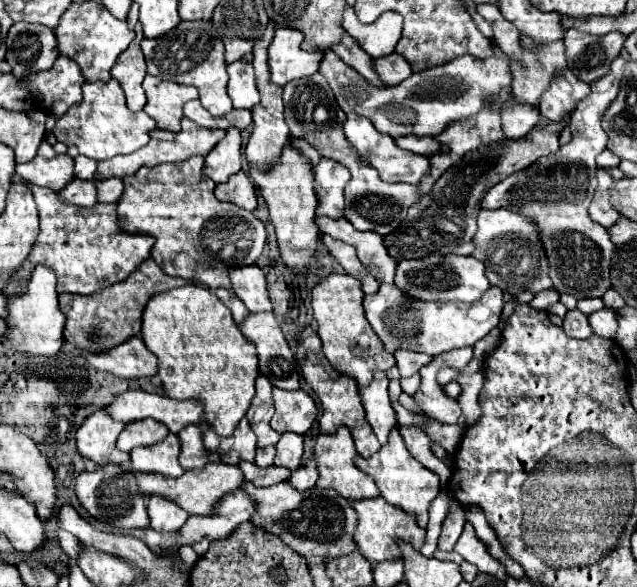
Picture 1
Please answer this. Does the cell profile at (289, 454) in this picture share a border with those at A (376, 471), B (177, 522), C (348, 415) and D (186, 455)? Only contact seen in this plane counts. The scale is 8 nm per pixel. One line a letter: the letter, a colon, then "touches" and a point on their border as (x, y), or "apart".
A: apart
B: apart
C: apart
D: apart

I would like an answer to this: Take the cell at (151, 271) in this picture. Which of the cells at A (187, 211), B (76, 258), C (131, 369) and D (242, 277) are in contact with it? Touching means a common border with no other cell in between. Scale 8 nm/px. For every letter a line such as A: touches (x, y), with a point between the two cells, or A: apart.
A: touches (169, 274)
B: touches (105, 286)
C: touches (123, 341)
D: apart

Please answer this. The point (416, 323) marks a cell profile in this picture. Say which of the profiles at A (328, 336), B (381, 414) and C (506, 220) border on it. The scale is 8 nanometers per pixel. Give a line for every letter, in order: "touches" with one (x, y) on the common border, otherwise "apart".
A: touches (372, 327)
B: apart
C: touches (498, 288)

